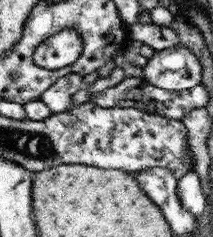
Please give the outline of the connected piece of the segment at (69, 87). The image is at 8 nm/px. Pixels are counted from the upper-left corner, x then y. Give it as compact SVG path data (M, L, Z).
M68 74L60 78L50 89L39 99L47 104L53 113L66 112L72 103L72 96L76 91L80 91L84 84L82 74Z

